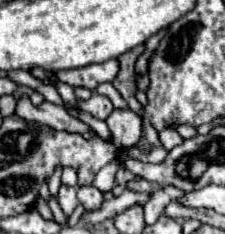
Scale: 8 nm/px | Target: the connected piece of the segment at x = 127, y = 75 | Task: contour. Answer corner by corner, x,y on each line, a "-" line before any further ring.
140,45
135,47
133,51
129,51
129,53
125,53
125,55
119,57
119,61
121,61
121,71
119,71
117,79
113,81
115,89
119,89
119,93
121,93
121,95
125,97
125,101
129,103
129,109
133,109
133,111
137,111
137,113
141,113
143,107
141,107
141,103
135,99
135,89
137,89
137,85
135,85
133,63
135,63
137,55
143,52
143,49
144,45

